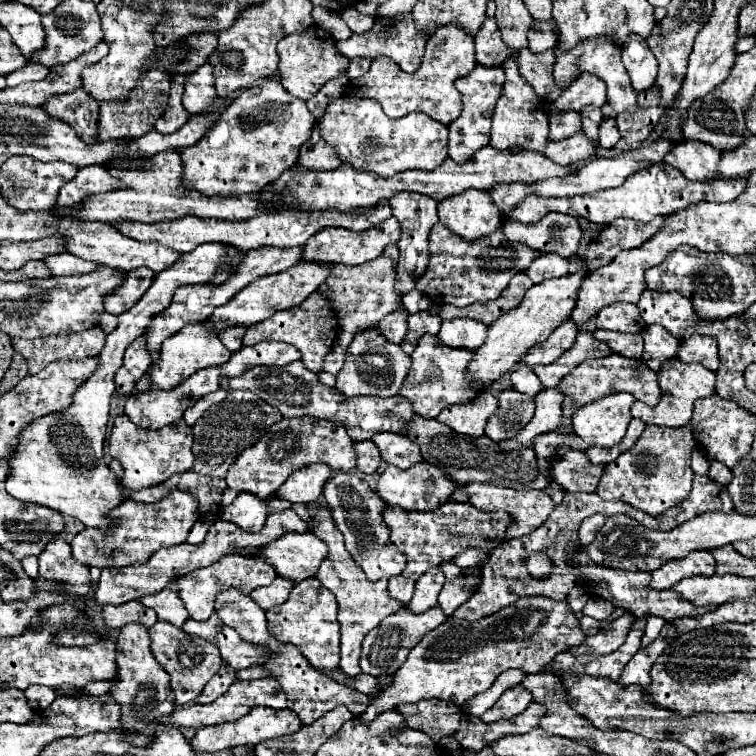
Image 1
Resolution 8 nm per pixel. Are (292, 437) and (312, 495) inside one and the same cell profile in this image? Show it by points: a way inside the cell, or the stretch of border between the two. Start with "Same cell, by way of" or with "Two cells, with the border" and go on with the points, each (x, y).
Two cells, with the border (275, 496), (278, 489), (284, 484), (284, 481), (290, 478), (290, 475), (304, 467), (309, 467), (311, 464), (325, 463), (334, 473)

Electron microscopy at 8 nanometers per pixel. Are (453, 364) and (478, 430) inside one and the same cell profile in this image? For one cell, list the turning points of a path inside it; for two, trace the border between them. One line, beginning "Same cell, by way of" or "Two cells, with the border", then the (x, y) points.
Two cells, with the border (436, 418), (440, 411), (447, 406), (470, 403), (470, 401), (477, 399), (478, 395), (481, 395), (486, 388)

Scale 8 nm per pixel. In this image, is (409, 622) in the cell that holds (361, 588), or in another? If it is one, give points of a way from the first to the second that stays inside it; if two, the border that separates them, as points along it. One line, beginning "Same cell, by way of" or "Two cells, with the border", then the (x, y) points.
Two cells, with the border (362, 673), (359, 660), (364, 637), (372, 629), (379, 627), (386, 617), (402, 610), (403, 606)

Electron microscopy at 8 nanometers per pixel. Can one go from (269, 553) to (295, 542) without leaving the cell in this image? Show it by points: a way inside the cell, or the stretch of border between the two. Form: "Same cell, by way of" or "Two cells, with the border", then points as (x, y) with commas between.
Same cell, by way of (282, 549)

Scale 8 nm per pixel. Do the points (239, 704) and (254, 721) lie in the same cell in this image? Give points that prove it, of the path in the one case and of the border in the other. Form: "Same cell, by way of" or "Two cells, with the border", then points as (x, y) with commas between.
Two cells, with the border (207, 727), (241, 719), (250, 711), (253, 711), (254, 707), (259, 707), (260, 705), (271, 707), (272, 709), (287, 708)

